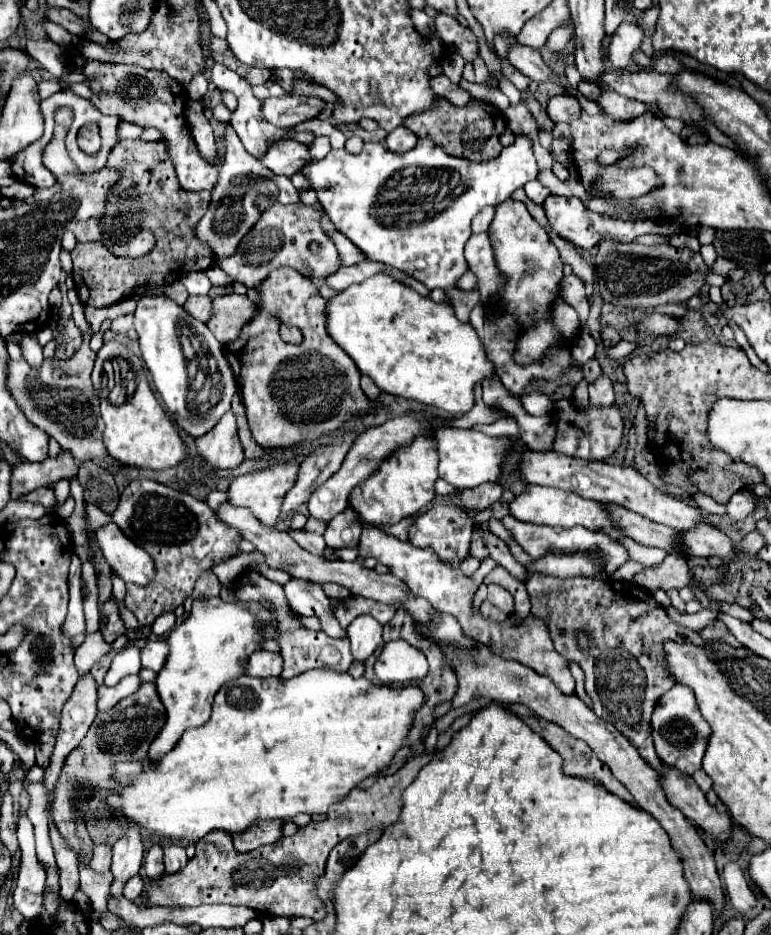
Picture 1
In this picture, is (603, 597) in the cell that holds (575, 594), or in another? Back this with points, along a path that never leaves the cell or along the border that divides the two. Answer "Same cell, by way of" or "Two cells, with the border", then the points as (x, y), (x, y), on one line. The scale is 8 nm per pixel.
Same cell, by way of (593, 588), (606, 593)

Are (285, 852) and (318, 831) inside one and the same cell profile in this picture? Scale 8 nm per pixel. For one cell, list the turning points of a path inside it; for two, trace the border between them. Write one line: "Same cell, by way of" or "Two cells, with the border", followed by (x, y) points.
Same cell, by way of (305, 848)

